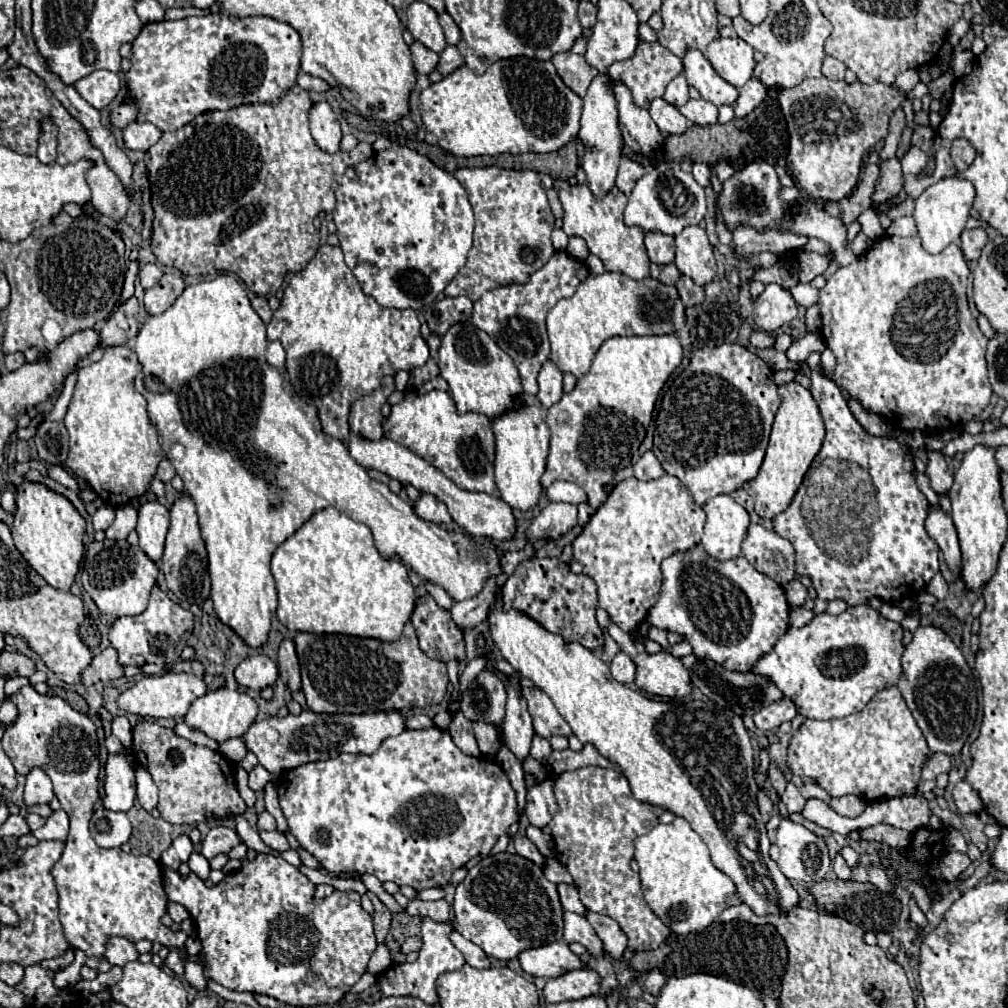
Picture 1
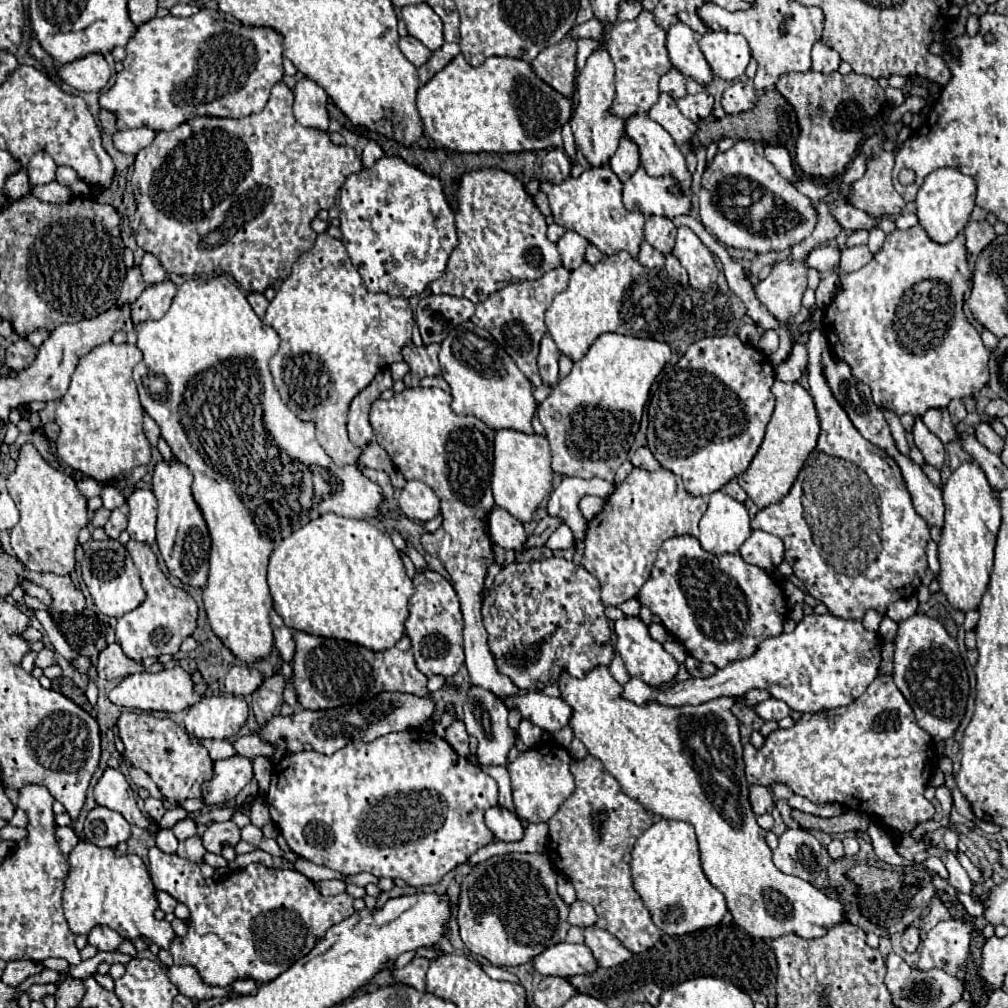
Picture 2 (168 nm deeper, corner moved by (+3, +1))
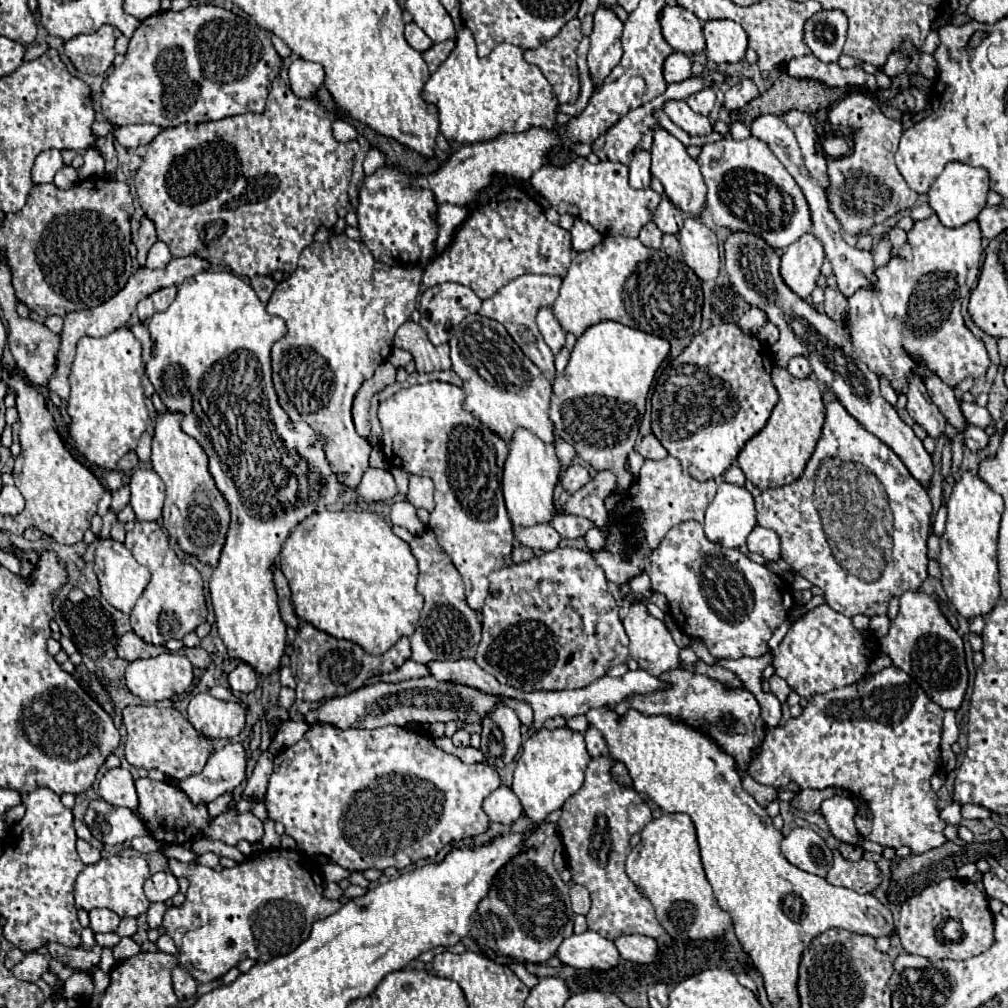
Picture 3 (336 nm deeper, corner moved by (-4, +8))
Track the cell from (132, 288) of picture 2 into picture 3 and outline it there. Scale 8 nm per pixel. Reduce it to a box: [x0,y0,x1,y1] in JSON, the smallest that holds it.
[136,216,156,266]

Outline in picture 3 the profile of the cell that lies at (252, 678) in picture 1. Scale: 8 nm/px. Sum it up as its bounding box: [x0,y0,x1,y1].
[228,664,258,694]

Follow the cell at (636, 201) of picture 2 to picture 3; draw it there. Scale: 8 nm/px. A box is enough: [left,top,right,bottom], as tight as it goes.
[630,150,650,188]

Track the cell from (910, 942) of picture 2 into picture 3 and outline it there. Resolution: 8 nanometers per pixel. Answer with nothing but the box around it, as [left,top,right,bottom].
[896,878,994,962]

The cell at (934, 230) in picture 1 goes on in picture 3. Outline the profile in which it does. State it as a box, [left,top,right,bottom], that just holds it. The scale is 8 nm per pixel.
[928,162,990,228]

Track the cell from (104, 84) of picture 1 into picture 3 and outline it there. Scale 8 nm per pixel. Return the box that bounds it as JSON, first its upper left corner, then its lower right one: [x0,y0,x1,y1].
[64,24,116,76]

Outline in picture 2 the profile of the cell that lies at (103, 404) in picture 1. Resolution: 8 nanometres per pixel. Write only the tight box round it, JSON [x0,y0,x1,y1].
[55,343,151,483]

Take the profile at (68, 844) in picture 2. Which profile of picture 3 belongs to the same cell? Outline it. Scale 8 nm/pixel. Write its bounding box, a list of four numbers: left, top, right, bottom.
[78,840,102,864]

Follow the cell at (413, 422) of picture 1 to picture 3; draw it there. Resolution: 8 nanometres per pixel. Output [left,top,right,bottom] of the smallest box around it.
[378,380,514,612]

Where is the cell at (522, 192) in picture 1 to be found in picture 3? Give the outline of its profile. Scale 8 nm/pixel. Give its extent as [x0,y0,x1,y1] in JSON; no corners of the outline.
[424,186,574,300]

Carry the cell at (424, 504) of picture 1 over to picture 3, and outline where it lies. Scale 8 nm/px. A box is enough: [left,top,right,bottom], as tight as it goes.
[406,476,434,512]

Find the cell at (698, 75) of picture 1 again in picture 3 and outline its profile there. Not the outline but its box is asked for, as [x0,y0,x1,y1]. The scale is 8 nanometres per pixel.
[660,6,706,54]

